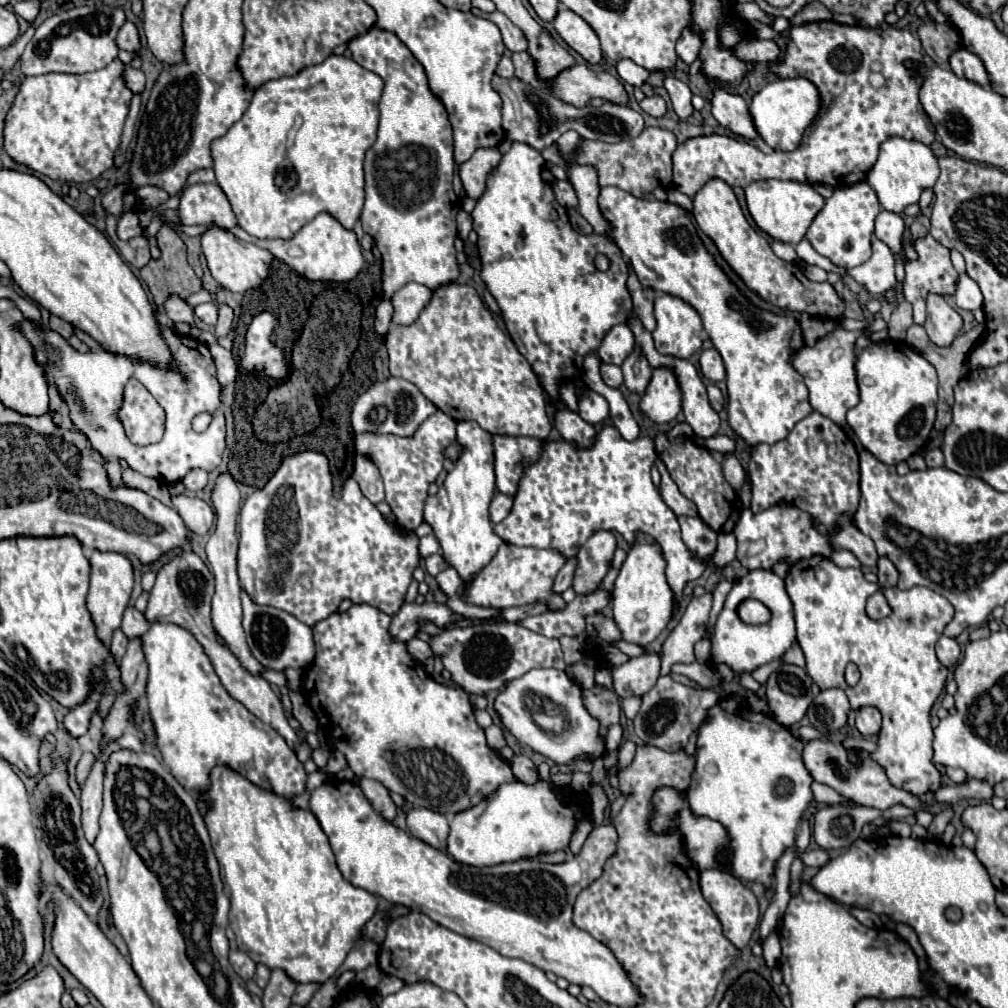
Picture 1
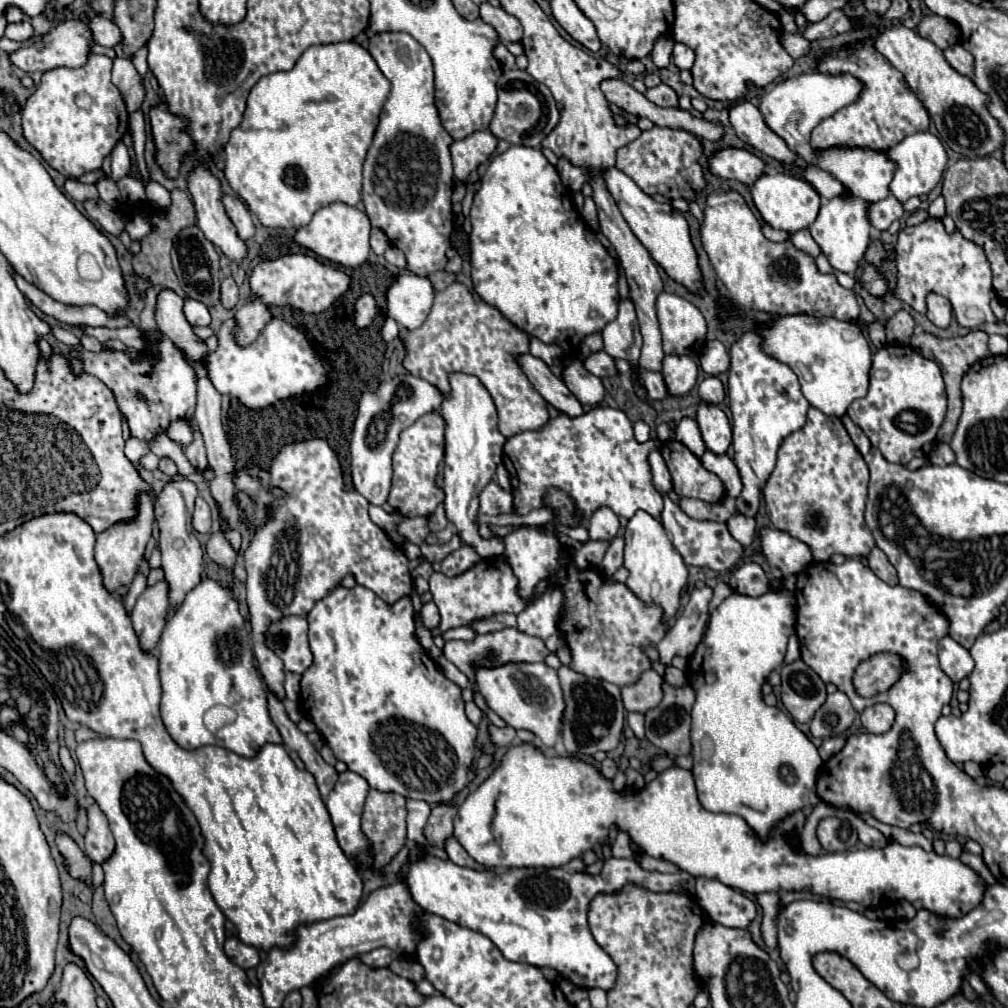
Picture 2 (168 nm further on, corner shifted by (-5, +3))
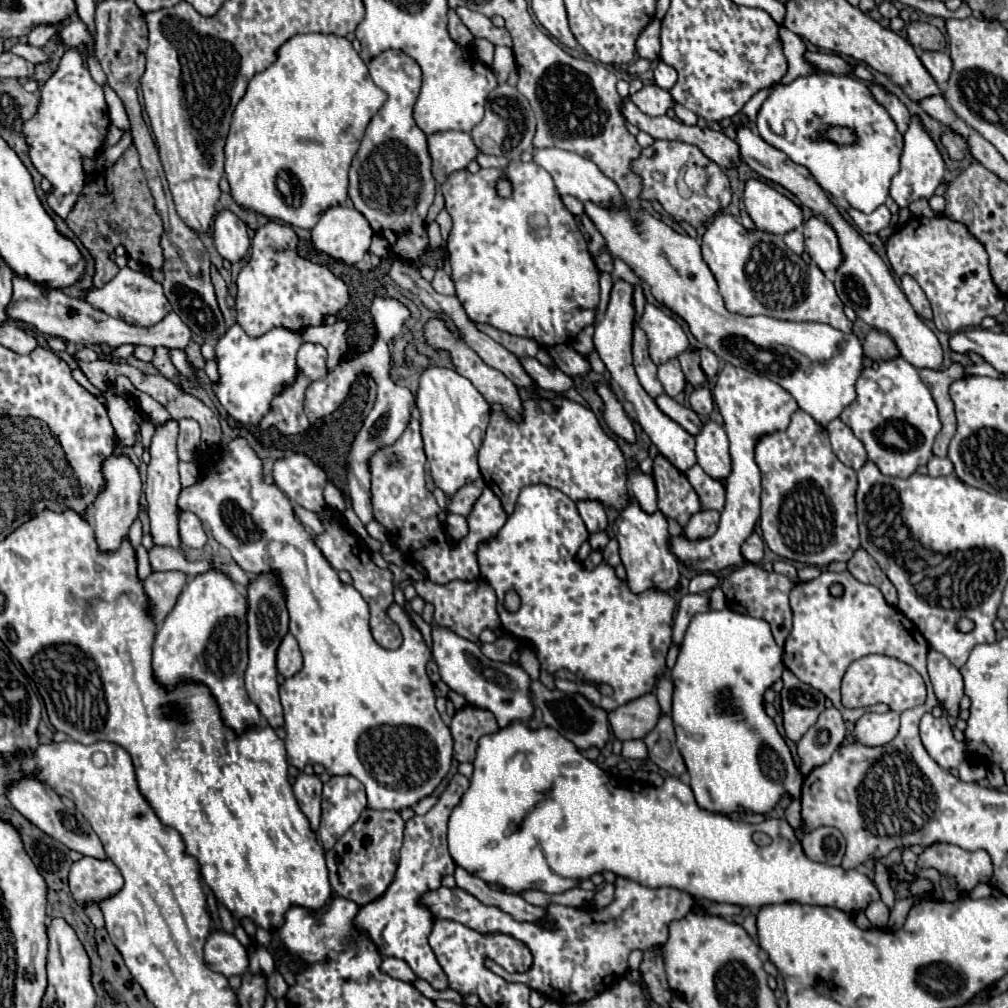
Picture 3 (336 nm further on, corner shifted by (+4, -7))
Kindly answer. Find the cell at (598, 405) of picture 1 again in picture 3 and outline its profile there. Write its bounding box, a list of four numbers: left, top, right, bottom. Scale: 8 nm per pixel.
[520,358,574,394]

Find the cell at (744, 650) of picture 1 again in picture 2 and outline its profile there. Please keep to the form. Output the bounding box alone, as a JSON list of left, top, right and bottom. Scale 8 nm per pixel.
[687,590,823,838]

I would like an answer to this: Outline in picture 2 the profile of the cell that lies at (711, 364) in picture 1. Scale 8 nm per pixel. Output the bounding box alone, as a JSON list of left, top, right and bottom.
[701,340,729,376]

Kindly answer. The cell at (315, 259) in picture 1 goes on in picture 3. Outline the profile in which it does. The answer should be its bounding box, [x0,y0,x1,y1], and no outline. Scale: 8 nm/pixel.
[312,206,374,264]

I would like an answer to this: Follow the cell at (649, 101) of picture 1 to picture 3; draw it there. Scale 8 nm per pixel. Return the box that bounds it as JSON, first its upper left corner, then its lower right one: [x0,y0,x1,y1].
[630,86,676,116]

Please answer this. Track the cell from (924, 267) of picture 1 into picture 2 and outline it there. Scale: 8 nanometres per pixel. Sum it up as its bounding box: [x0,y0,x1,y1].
[895,218,997,330]

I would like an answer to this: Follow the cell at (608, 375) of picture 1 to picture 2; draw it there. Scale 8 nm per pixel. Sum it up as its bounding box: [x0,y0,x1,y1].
[583,350,617,378]

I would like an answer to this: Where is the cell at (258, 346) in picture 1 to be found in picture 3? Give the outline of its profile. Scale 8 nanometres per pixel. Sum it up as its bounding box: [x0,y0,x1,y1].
[212,324,302,426]

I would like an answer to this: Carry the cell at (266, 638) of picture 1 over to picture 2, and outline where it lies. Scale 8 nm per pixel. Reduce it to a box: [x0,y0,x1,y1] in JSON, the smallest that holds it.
[267,616,313,674]

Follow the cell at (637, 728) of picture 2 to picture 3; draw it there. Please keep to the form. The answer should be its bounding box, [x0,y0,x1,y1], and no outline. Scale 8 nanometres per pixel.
[622,740,648,760]

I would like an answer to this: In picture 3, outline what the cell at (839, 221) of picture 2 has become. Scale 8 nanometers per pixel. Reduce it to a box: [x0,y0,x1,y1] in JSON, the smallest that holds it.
[802,216,844,272]

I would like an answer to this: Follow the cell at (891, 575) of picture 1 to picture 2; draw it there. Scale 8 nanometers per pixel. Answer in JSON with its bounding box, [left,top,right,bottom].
[867,546,899,586]

